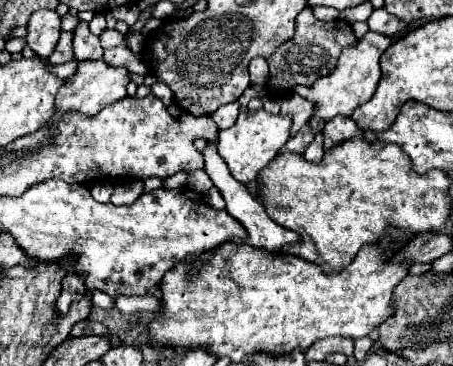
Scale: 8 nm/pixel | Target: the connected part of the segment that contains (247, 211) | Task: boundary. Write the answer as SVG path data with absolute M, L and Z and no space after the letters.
M209 142L209 146L205 148L203 156L205 156L205 172L209 174L209 178L213 180L213 184L221 190L221 194L223 194L223 198L225 198L225 202L227 202L229 214L231 214L233 218L237 218L237 220L245 226L245 230L247 230L247 238L243 240L245 244L255 246L255 248L261 248L261 246L263 246L263 248L267 248L267 250L271 250L271 252L281 252L285 244L299 242L299 234L297 234L297 232L291 232L291 230L279 226L277 222L273 222L273 220L267 216L263 204L259 204L259 202L249 194L247 186L241 184L241 182L237 182L237 180L229 174L225 160L217 154L215 142Z

